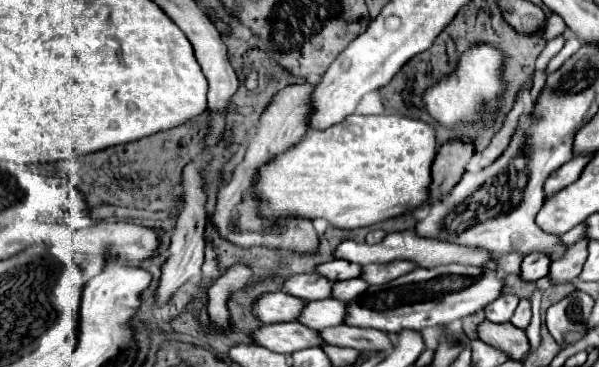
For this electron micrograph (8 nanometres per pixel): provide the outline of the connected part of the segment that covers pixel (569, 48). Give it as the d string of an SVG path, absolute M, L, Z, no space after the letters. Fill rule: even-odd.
M572 35L572 37L568 37L568 41L566 41L564 49L562 49L562 51L560 51L560 53L558 53L554 59L552 59L552 63L554 63L554 65L548 65L548 67L546 67L546 69L548 69L548 73L556 71L556 69L558 69L558 67L560 67L560 65L562 65L562 63L568 59L568 57L572 57L572 55L574 55L574 53L576 53L580 47L582 47L582 43L580 43L580 41L578 41L574 35Z

